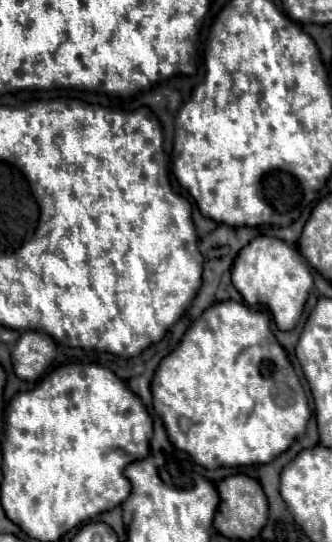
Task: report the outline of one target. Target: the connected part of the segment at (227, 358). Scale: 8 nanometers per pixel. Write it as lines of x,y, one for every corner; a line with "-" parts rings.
235,300
215,302
185,332
181,344
161,360
153,382
153,408
161,416
171,444
187,452
203,468
269,464
295,438
305,434
309,404
285,350
269,330
269,316

